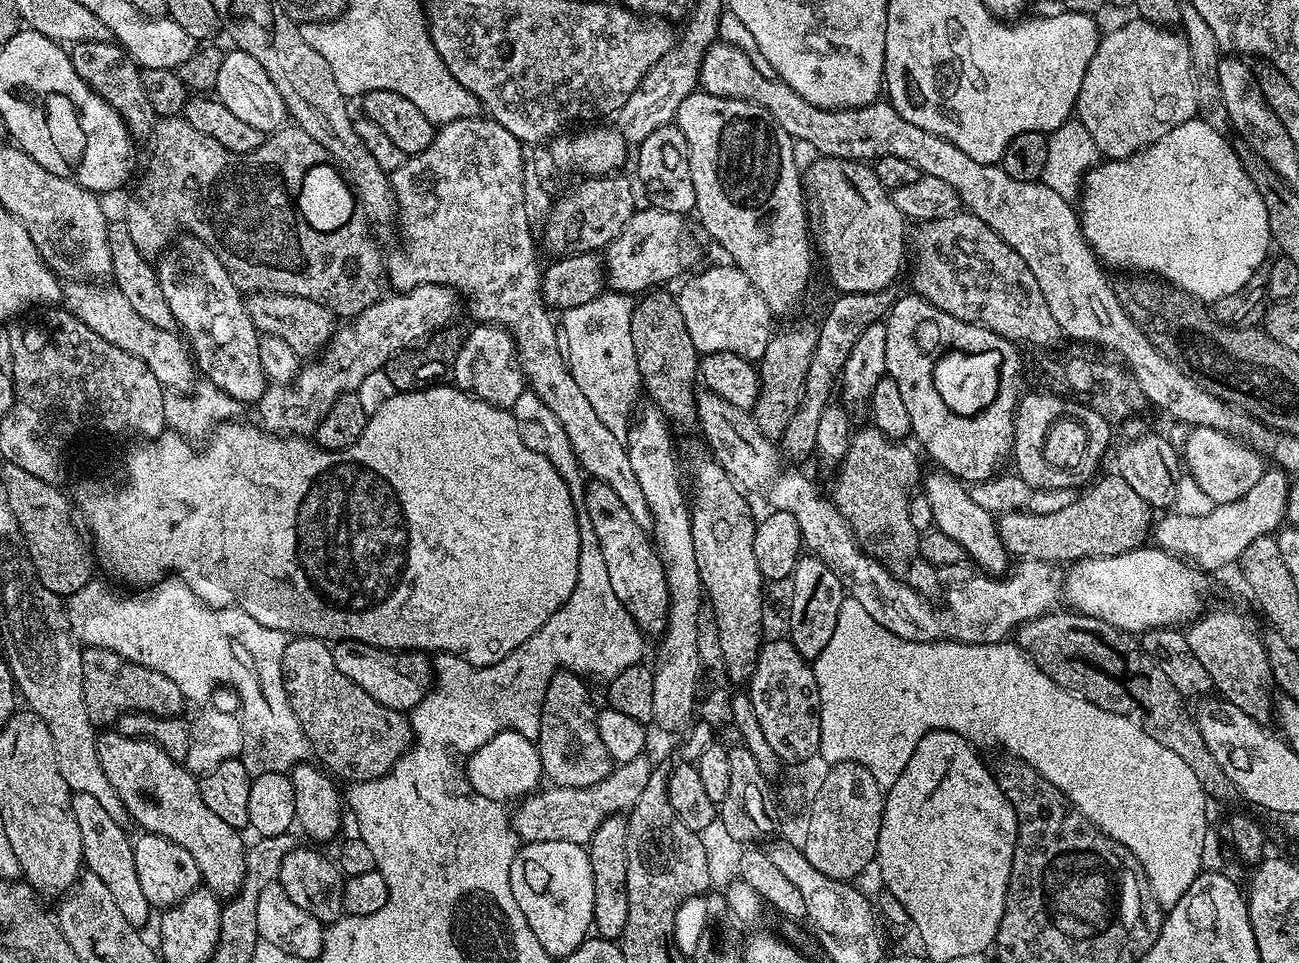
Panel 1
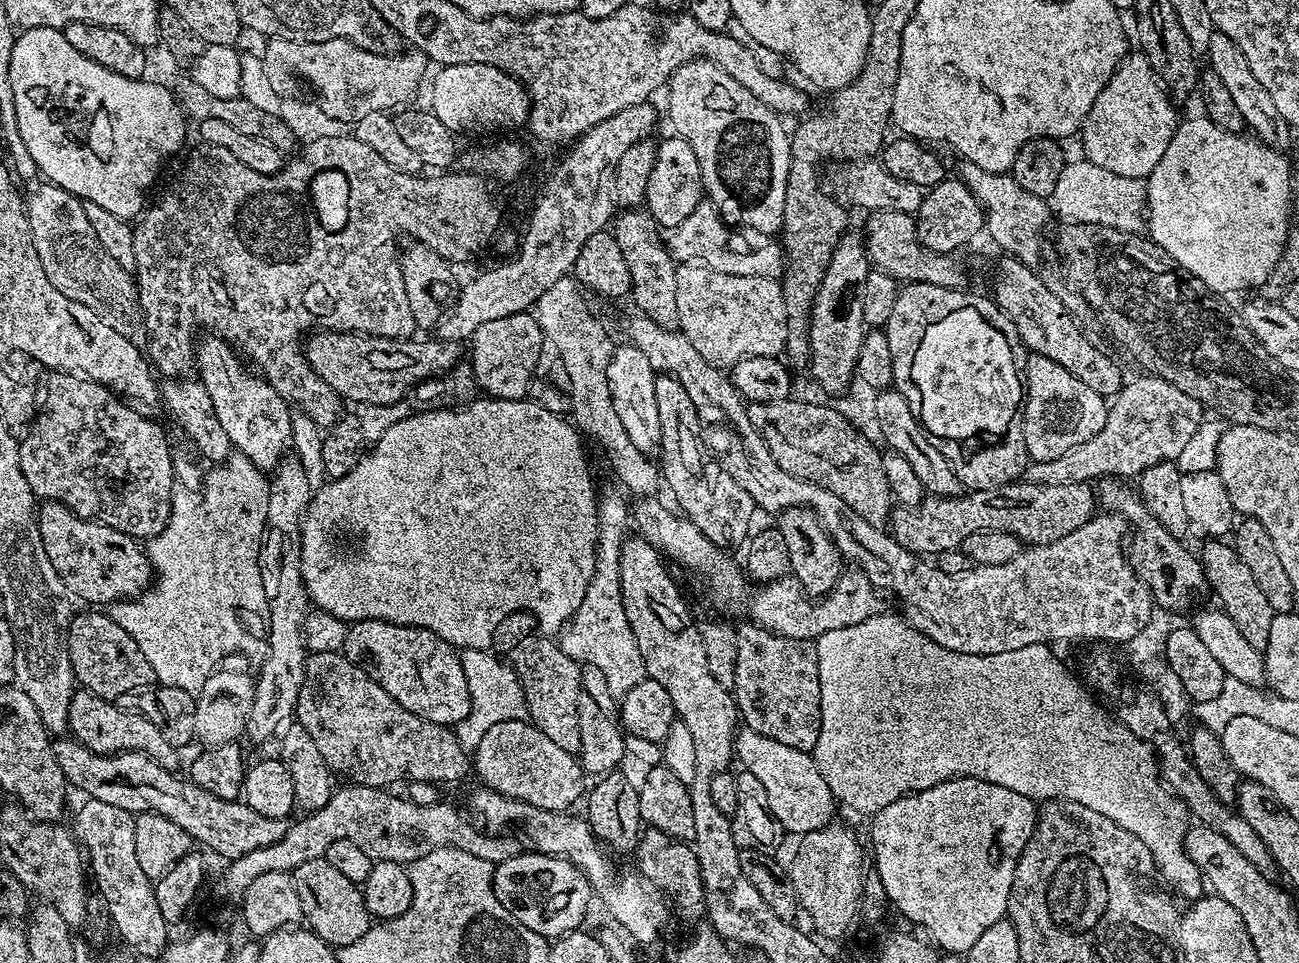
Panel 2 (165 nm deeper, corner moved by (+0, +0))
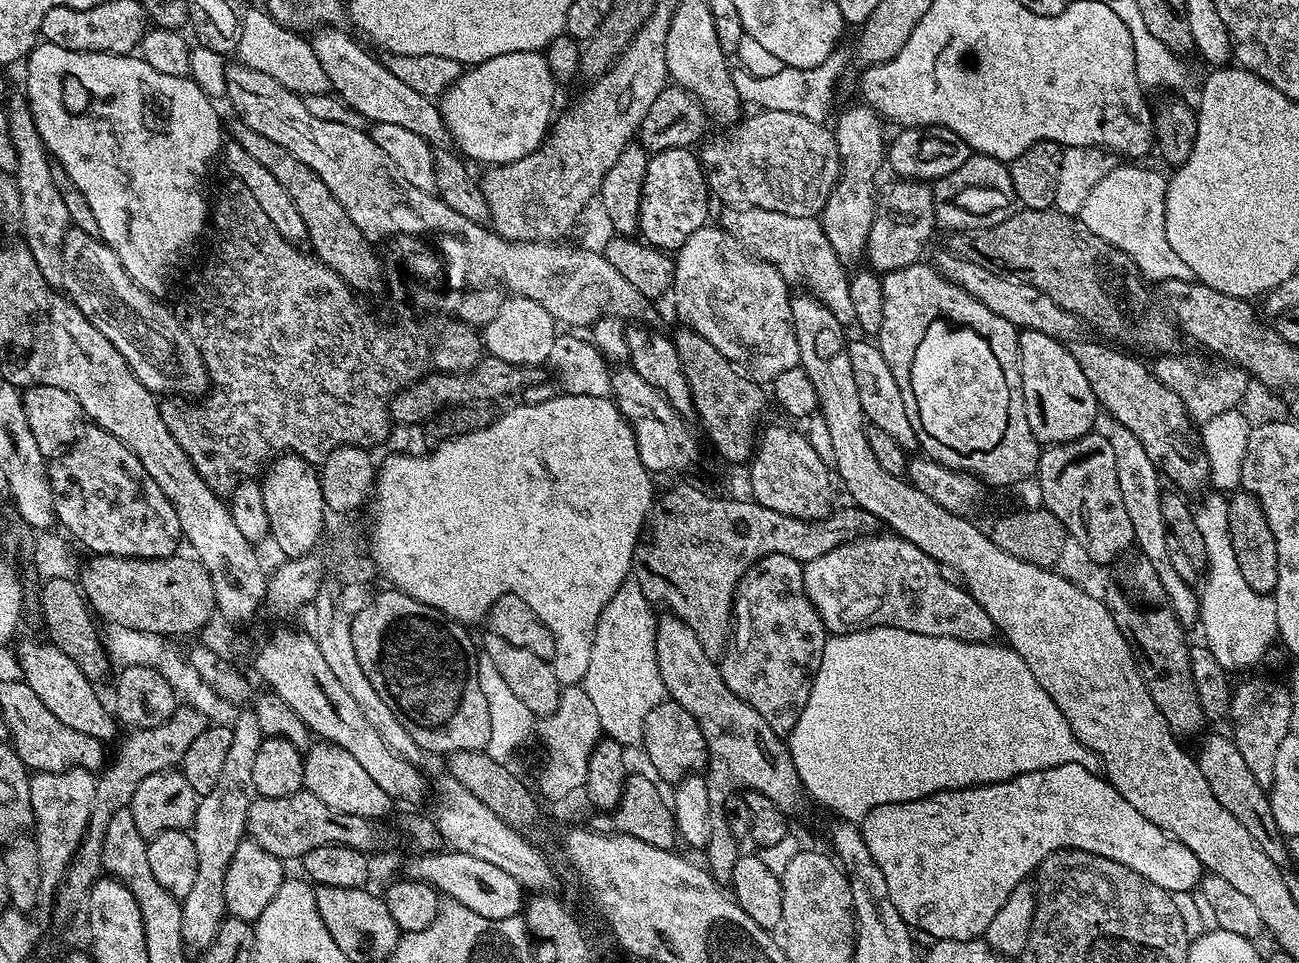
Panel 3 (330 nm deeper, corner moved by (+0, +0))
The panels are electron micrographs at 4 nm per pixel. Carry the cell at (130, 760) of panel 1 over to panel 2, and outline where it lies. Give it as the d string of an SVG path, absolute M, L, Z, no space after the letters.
M78 690L72 695L68 727L77 742L98 754L111 756L114 752L144 752L164 768L177 767L177 749L172 748L166 738L162 738L162 730L158 730L154 722L142 718L142 714L126 714L126 710L118 710L113 701L94 696L87 690Z

